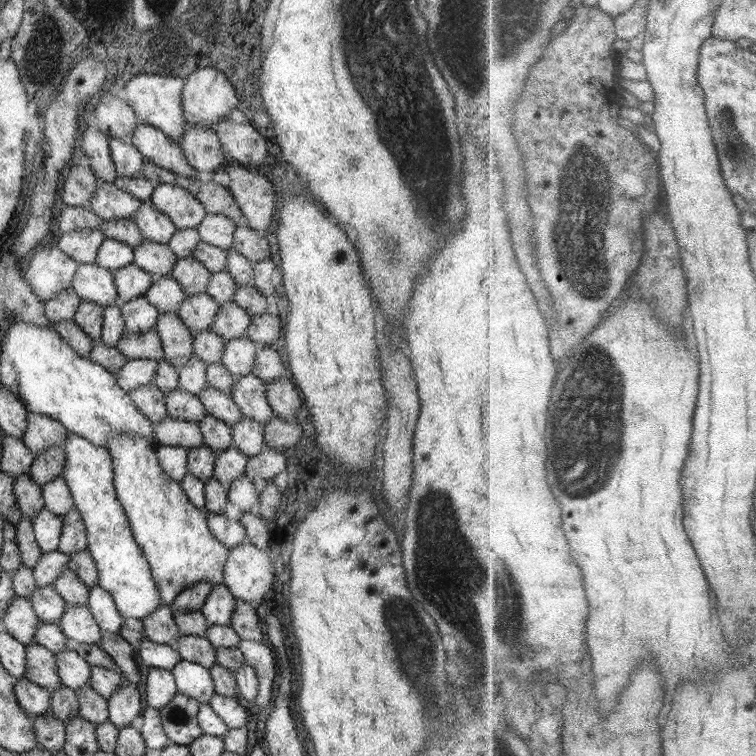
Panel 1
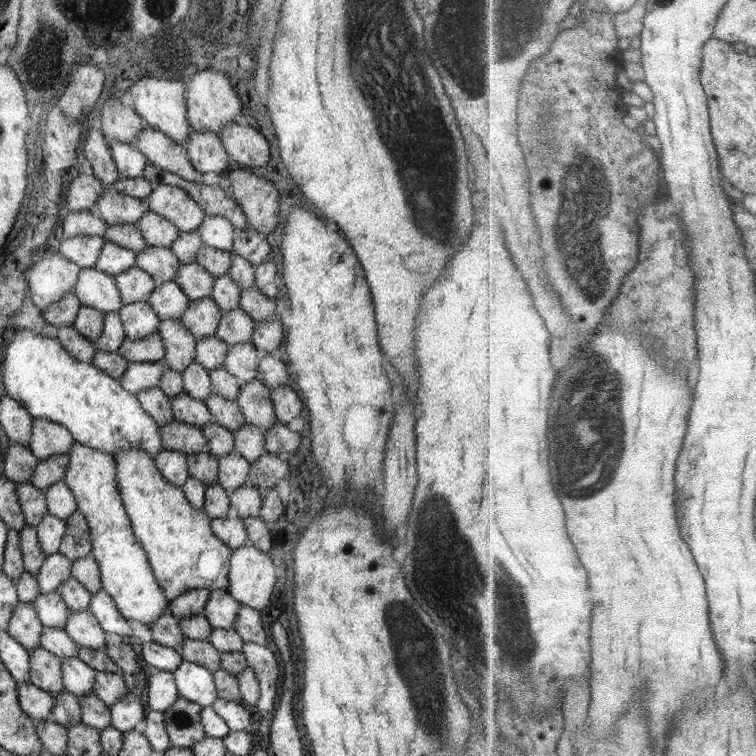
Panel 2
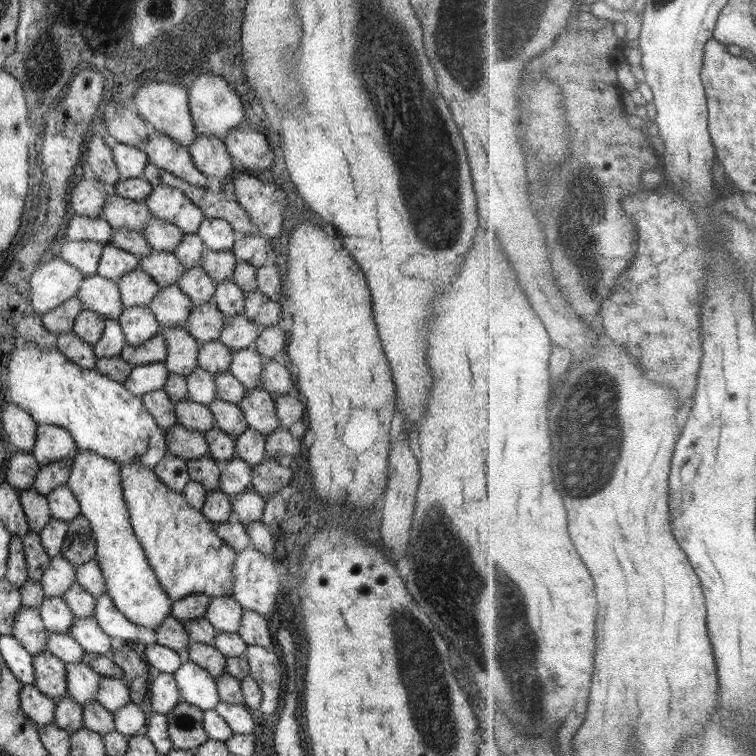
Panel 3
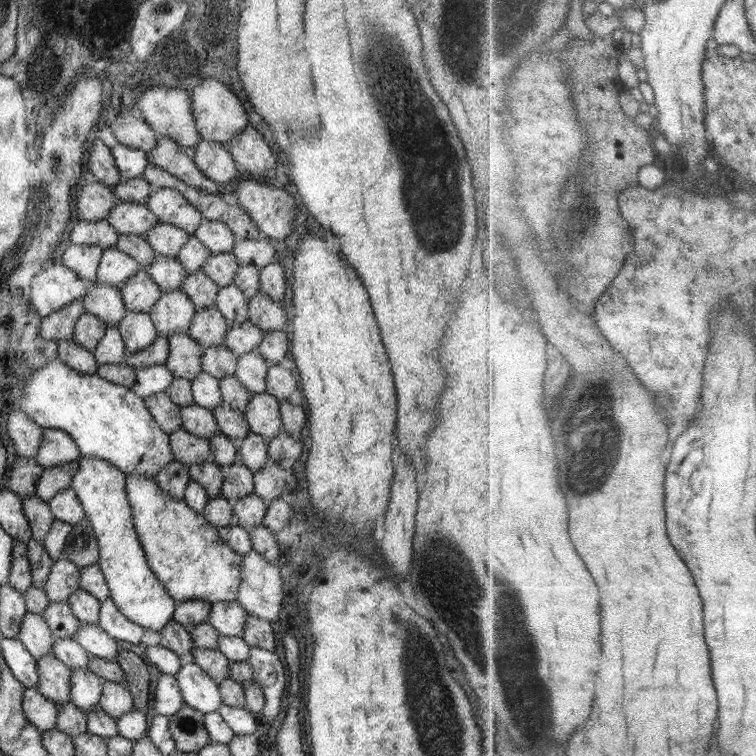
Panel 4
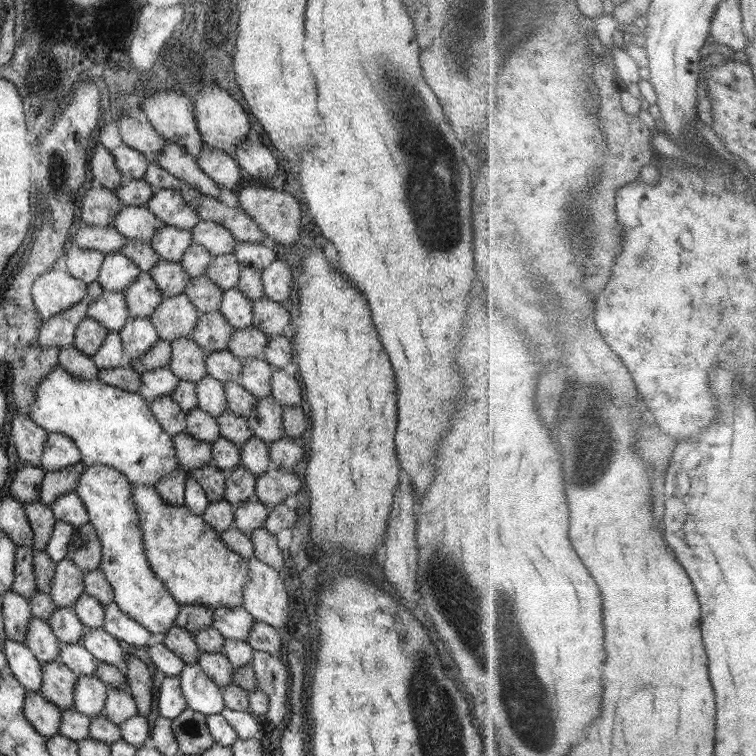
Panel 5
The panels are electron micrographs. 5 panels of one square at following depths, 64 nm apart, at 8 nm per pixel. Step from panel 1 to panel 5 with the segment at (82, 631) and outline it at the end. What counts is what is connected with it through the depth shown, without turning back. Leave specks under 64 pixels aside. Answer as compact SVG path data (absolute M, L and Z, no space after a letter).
M89 629L80 642L98 661L116 666L126 674L126 655L124 644L111 637L104 629Z

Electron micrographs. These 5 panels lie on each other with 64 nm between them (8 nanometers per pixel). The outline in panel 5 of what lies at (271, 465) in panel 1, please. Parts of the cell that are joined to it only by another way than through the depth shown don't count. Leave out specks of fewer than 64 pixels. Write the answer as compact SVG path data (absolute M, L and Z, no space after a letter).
M272 466L265 474L256 476L254 499L271 510L292 498L300 490L300 484L300 478L291 471Z

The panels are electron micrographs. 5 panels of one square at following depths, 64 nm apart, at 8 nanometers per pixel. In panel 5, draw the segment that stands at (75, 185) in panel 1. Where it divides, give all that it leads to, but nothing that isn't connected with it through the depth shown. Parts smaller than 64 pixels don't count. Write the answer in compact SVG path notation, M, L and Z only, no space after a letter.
M88 188L80 199L80 218L82 224L113 225L114 215L122 209L123 204L115 191L107 188Z

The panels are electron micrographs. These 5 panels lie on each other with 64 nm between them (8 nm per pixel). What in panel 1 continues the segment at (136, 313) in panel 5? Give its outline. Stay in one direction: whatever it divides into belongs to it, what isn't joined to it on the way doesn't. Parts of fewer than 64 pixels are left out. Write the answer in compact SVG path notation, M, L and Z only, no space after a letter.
M136 264L118 268L113 272L113 277L118 294L118 304L136 297L146 297L146 291L154 281L150 273L145 272Z

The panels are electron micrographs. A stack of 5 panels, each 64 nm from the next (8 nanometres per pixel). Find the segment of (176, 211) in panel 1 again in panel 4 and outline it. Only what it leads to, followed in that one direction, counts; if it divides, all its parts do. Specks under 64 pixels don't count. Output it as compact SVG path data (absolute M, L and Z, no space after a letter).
M174 188L153 189L145 204L160 222L173 224L190 235L202 222L202 213Z

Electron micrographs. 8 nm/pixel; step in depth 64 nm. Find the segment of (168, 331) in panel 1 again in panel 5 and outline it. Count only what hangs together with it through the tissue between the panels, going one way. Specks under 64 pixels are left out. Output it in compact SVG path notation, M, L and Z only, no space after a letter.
M174 339L171 342L171 357L168 368L182 380L194 384L208 375L206 357L208 353L192 339Z

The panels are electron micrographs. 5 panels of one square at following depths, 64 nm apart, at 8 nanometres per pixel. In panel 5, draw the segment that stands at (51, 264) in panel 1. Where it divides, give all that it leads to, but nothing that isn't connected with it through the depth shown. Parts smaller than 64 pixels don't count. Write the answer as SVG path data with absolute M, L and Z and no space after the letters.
M60 264L34 279L31 297L38 314L46 320L82 301L86 286Z

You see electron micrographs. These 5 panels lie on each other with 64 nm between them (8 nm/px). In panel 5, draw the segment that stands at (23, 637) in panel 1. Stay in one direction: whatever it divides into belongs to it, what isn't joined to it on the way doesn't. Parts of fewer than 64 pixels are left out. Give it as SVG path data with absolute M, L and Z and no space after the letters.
M36 617L30 619L25 645L41 663L59 660L60 642L45 620Z

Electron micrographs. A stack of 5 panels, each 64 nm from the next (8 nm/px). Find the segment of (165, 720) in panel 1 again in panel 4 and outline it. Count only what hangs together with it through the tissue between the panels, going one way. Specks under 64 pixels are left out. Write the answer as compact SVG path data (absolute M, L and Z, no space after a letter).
M184 703L182 708L169 718L171 738L178 751L197 753L211 744L212 740L204 727L204 713Z

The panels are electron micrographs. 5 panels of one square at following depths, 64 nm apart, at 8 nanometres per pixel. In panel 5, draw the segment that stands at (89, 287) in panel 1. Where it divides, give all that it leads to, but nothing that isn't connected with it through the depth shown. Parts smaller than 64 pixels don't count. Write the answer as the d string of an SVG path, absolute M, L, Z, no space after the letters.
M107 291L88 303L87 316L98 321L109 331L120 332L122 325L130 318L122 291Z

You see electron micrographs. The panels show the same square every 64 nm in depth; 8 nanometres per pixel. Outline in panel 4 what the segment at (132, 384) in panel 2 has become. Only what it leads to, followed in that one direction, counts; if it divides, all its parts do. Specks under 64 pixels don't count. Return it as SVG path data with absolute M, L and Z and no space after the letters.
M165 364L138 368L136 369L136 381L130 389L134 394L144 398L167 391L172 379L174 376Z

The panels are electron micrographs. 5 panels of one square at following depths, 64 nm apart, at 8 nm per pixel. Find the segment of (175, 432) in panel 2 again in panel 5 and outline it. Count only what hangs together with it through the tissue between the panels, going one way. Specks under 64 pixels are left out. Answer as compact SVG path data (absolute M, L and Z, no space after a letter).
M186 431L172 437L178 465L190 472L213 463L211 444L194 439Z

